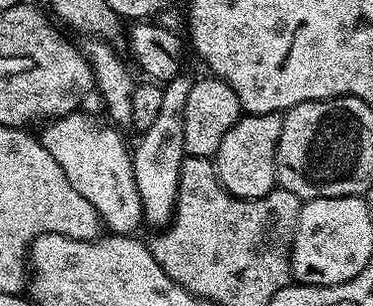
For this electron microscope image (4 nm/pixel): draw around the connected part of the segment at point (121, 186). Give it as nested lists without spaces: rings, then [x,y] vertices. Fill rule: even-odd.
[[[86,110],[70,112],[67,116],[57,117],[45,125],[40,132],[44,150],[60,162],[68,182],[96,210],[103,225],[114,234],[130,234],[137,224],[143,223],[142,203],[134,177],[134,162],[131,149],[126,148],[117,127],[109,123],[97,124]]]

